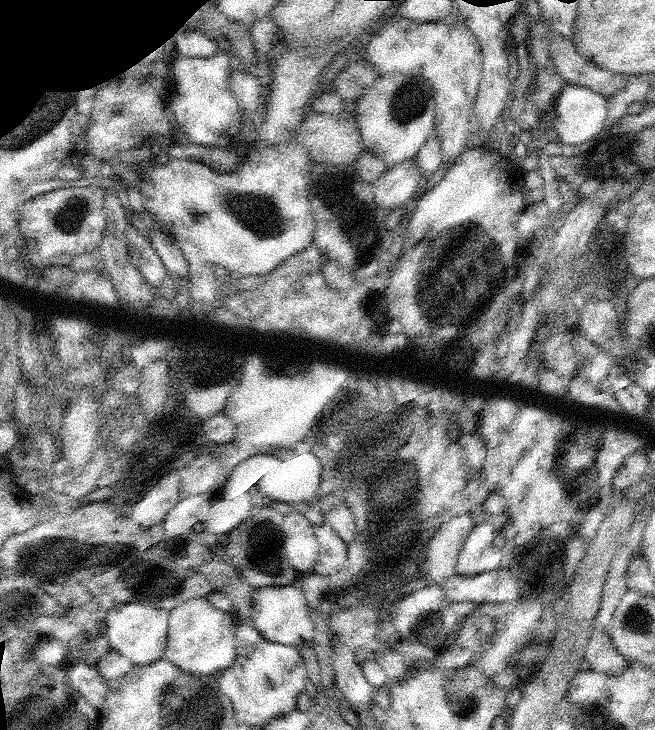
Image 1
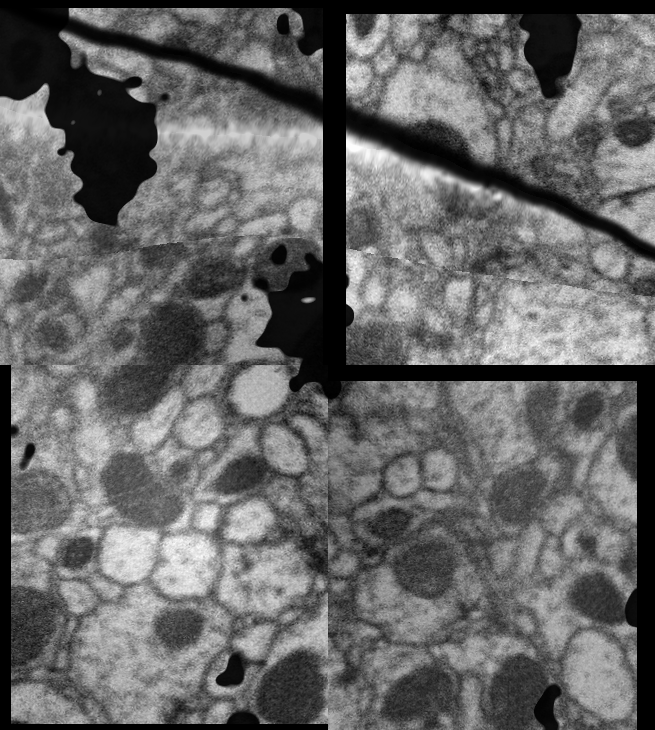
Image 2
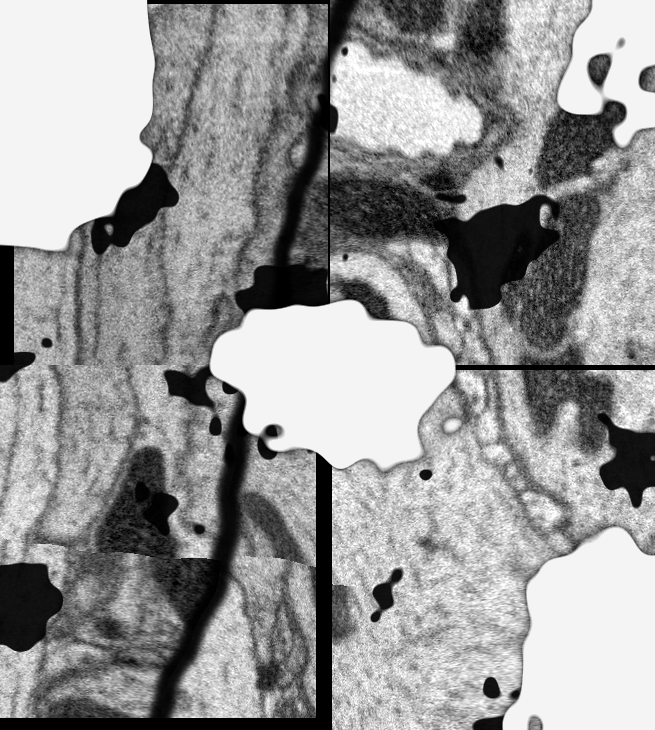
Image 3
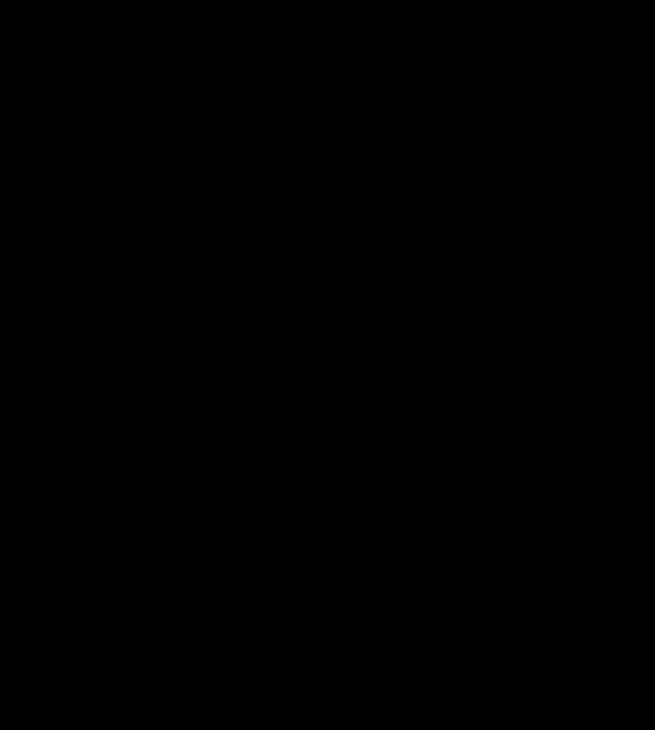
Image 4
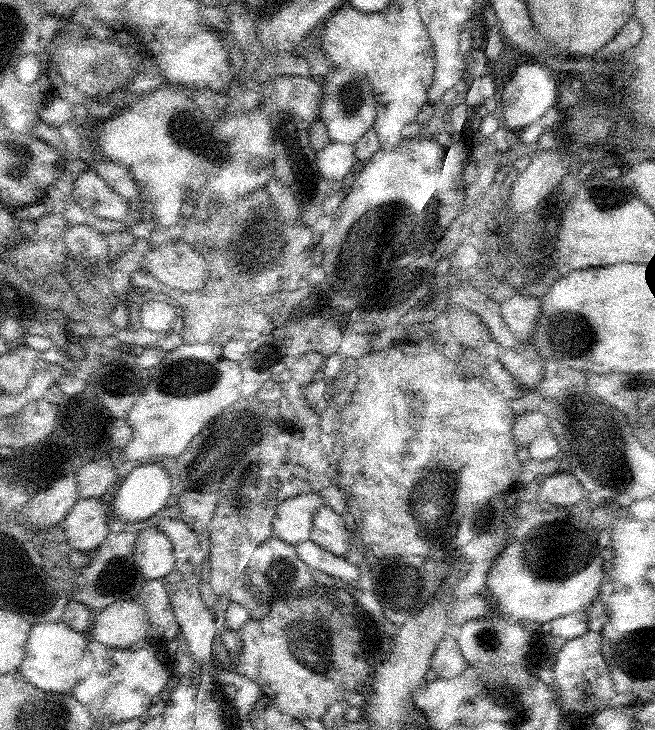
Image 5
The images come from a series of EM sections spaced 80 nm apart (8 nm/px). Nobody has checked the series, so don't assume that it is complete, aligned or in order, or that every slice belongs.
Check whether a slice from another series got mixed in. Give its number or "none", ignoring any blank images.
3

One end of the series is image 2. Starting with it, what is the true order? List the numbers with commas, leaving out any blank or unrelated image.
2, 5, 1

